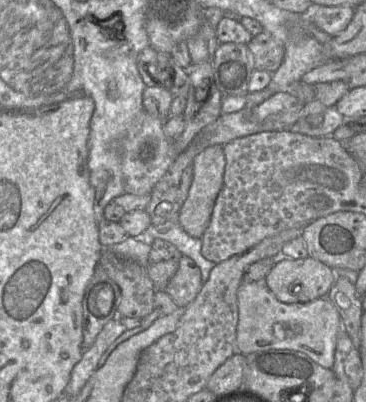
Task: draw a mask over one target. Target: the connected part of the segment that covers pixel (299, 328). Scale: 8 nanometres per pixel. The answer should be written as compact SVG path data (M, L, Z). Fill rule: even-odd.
M243 279L237 291L238 324L236 353L244 355L267 350L287 349L302 352L324 368L332 369L337 334L343 323L329 299L287 304L279 301L262 281Z

